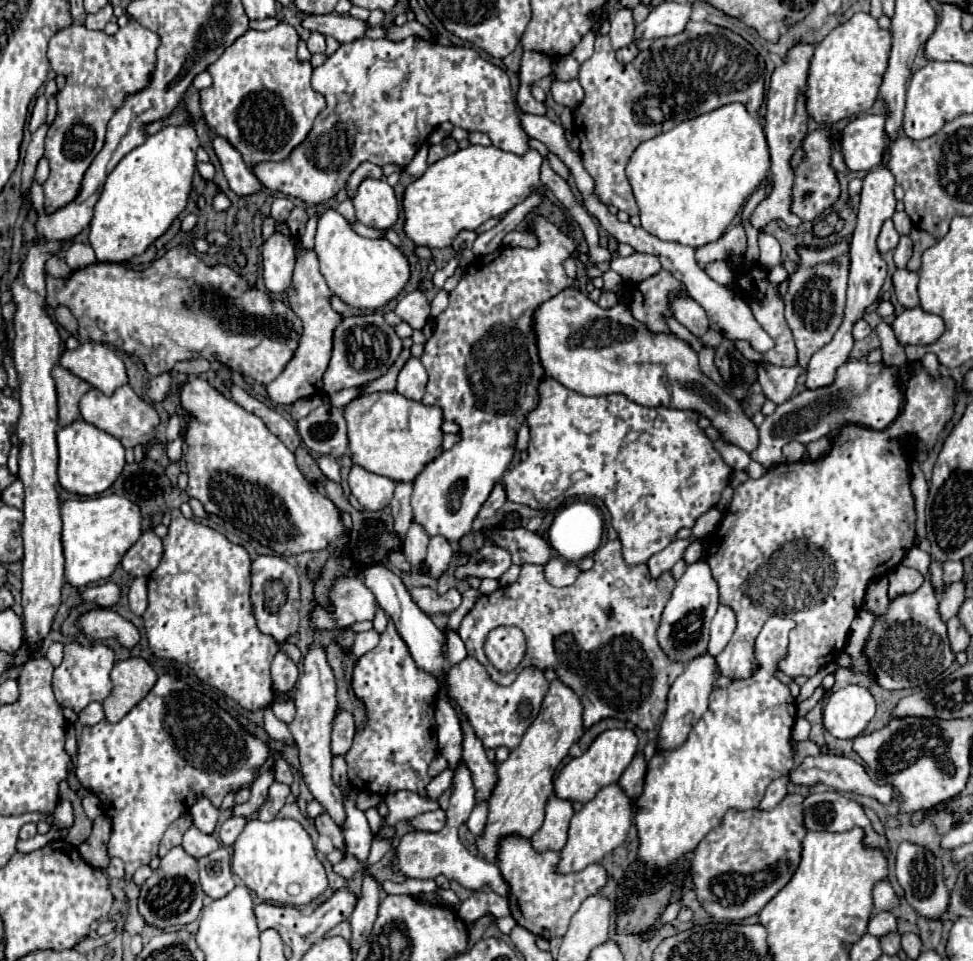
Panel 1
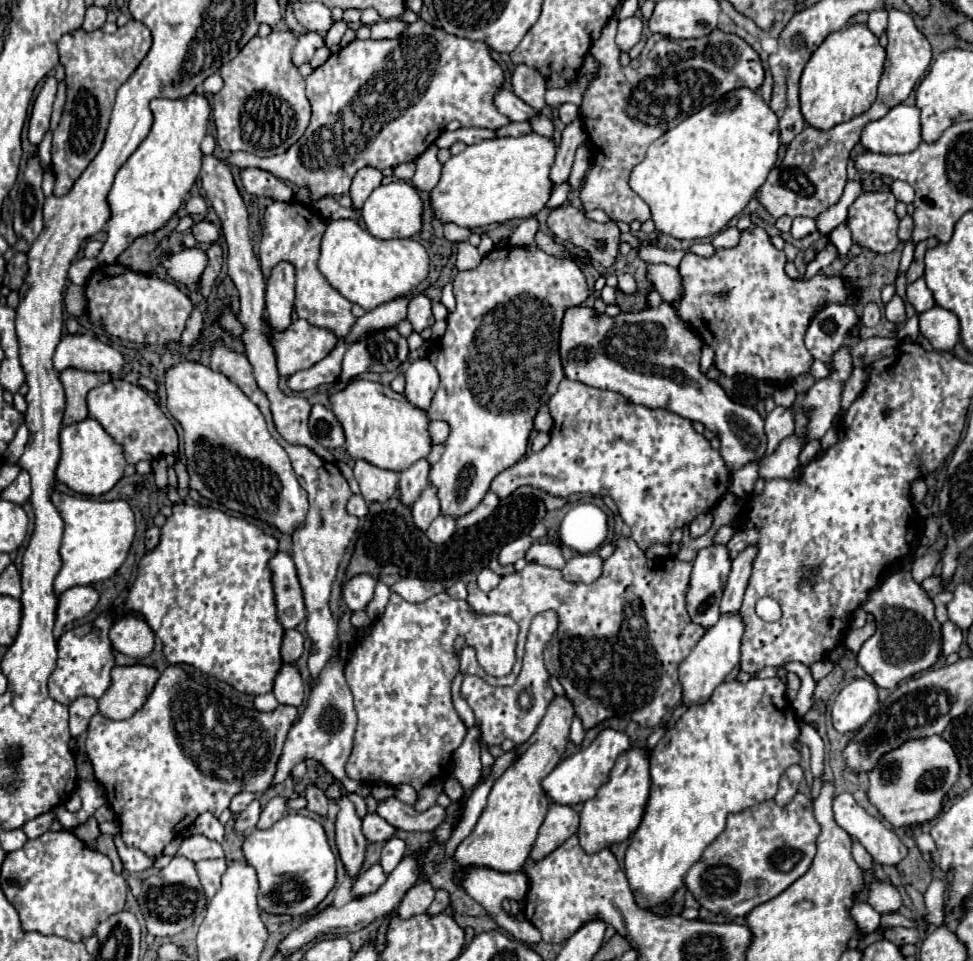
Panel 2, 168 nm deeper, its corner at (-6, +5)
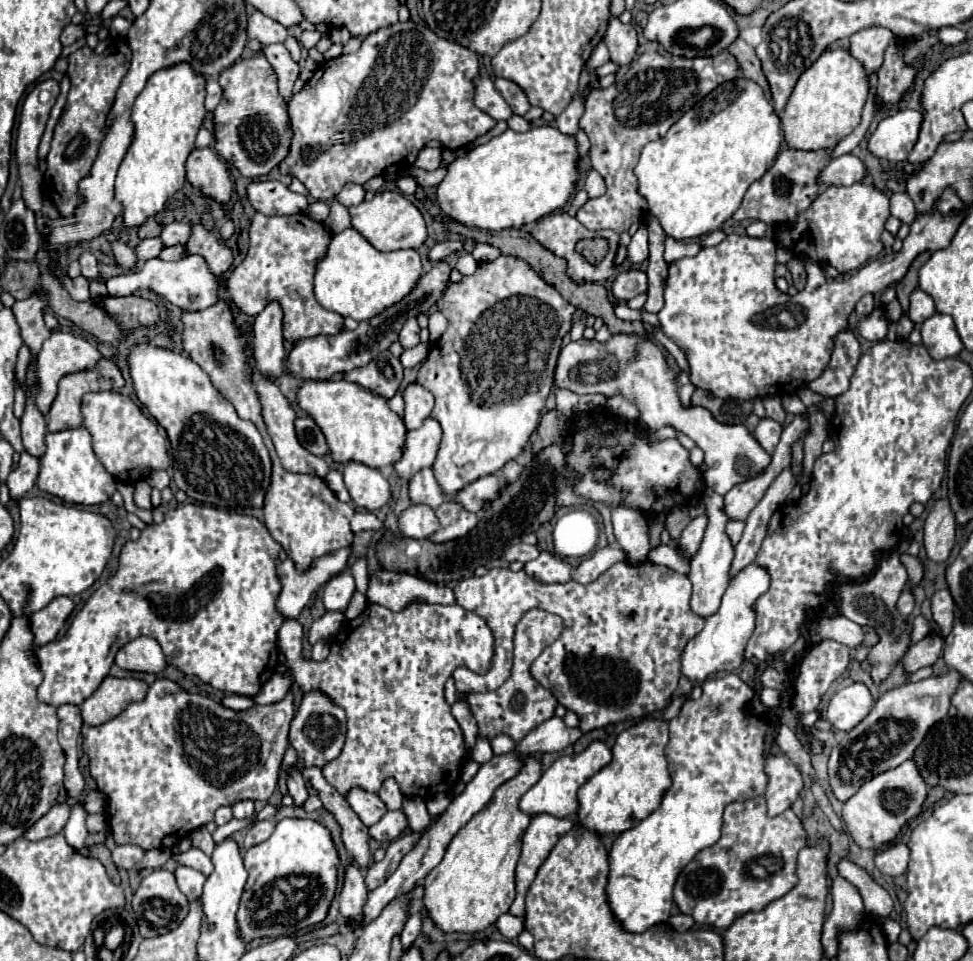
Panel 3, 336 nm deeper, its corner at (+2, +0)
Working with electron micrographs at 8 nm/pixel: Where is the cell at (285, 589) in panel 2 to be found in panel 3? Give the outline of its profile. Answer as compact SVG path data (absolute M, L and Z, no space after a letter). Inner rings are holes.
M343 547L331 555L323 555L313 559L311 567L307 571L297 571L295 563L291 559L285 559L279 567L279 579L281 579L281 595L277 599L277 609L287 619L295 619L301 609L309 603L311 593L317 591L321 585L325 585L333 575L341 573L347 567L347 559L351 555L351 547Z

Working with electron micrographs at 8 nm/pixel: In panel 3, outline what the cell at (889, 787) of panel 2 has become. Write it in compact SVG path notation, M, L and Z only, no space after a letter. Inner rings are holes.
M905 761L897 769L879 773L871 781L867 781L845 805L843 805L843 825L845 831L853 837L853 841L861 849L879 849L885 843L891 843L901 827L921 813L921 805L927 797L927 785L923 777L917 773L913 761Z

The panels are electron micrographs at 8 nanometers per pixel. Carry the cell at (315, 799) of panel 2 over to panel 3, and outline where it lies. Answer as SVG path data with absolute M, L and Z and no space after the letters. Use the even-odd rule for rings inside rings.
M295 765L287 769L287 789L289 789L291 797L295 799L295 805L303 805L303 801L309 795L305 789L305 781L303 781L303 777Z

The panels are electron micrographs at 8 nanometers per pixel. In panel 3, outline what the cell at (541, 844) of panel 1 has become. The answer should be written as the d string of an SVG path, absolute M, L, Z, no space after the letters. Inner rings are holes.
M535 815L531 819L531 825L527 827L523 835L523 845L521 845L521 857L517 863L517 873L515 873L515 885L517 885L517 895L515 901L509 909L511 915L523 917L525 911L525 893L529 885L535 879L537 869L541 863L547 859L555 843L573 827L569 819L557 819L551 815Z

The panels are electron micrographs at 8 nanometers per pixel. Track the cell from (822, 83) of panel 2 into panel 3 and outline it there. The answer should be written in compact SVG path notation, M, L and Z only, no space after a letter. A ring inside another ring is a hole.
M827 49L797 81L785 109L781 125L789 149L819 151L835 147L861 121L861 111L869 97L869 83L863 65L845 49Z

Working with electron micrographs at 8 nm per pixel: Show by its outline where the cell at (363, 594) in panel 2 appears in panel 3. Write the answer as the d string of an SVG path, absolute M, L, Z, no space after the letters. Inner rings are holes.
M339 573L331 577L323 587L323 605L329 611L345 611L347 603L355 593L355 581L349 573Z

